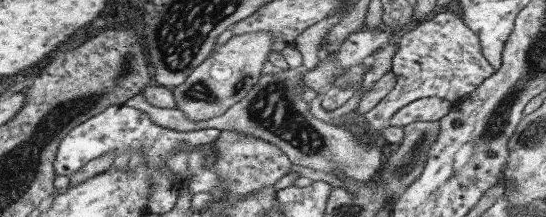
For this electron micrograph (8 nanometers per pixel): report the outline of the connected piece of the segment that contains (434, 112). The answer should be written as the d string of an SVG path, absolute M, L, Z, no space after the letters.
M440 97L422 98L401 107L390 118L389 125L401 127L411 123L424 121L439 121L451 111L452 102Z

